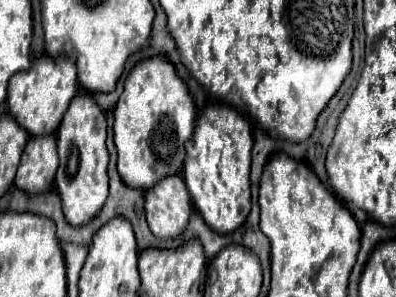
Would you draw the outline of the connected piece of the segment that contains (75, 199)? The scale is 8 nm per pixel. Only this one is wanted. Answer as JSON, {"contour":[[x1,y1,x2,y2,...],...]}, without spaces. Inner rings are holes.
{"contour":[[79,93,69,103,67,113,57,131,57,153,59,153,59,169,55,175,55,185,65,203,65,215,69,215,71,223,85,223,101,211,101,203,105,203,109,179,109,153,105,145,107,137,107,121,91,93]]}

